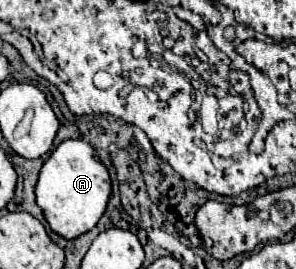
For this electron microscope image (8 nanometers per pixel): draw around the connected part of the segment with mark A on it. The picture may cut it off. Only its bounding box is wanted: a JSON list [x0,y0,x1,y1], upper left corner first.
[36,138,110,240]

